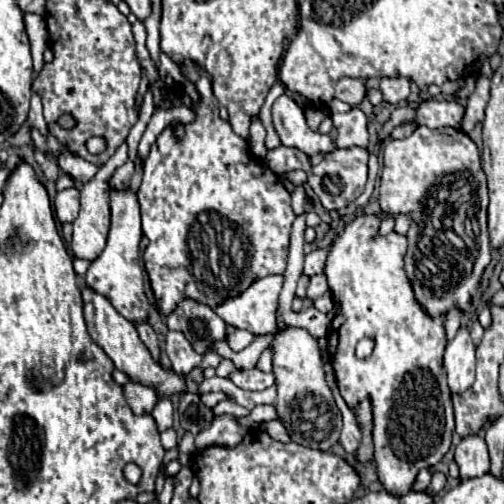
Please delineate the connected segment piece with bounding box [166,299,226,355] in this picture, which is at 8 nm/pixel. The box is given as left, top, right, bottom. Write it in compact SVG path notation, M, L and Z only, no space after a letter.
M184 299L168 315L168 329L182 331L192 347L204 355L208 345L216 339L224 339L226 323L208 307L194 299Z

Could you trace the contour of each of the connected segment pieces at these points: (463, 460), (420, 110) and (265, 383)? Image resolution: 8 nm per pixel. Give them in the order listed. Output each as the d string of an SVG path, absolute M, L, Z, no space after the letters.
M482 435L464 437L456 447L456 463L460 467L462 479L482 477L484 473L488 473L490 459L488 459L488 449L486 449L484 437Z
M418 99L416 123L426 125L430 129L442 127L458 127L464 115L464 107L454 99Z
M257 368L236 371L228 377L236 386L251 391L263 391L274 384L273 372L264 373Z

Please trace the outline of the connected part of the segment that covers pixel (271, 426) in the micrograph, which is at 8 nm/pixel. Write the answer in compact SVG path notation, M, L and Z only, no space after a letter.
M268 421L262 425L262 431L266 431L270 437L274 437L276 441L282 441L282 443L290 443L292 437L290 433L286 431L286 427L280 423L280 421Z

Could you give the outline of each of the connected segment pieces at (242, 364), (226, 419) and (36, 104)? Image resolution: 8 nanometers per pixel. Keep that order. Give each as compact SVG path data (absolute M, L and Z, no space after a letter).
M256 337L244 351L230 353L230 359L238 369L252 369L258 363L260 353L270 345L270 337Z
M220 415L212 421L208 429L196 435L196 447L204 449L210 445L226 445L234 447L242 441L242 427L238 423L238 417L234 415Z
M32 93L32 103L30 103L30 113L28 113L28 121L32 125L36 125L40 129L42 135L46 135L48 127L46 127L46 121L44 121L44 115L42 115L42 97L38 93Z

